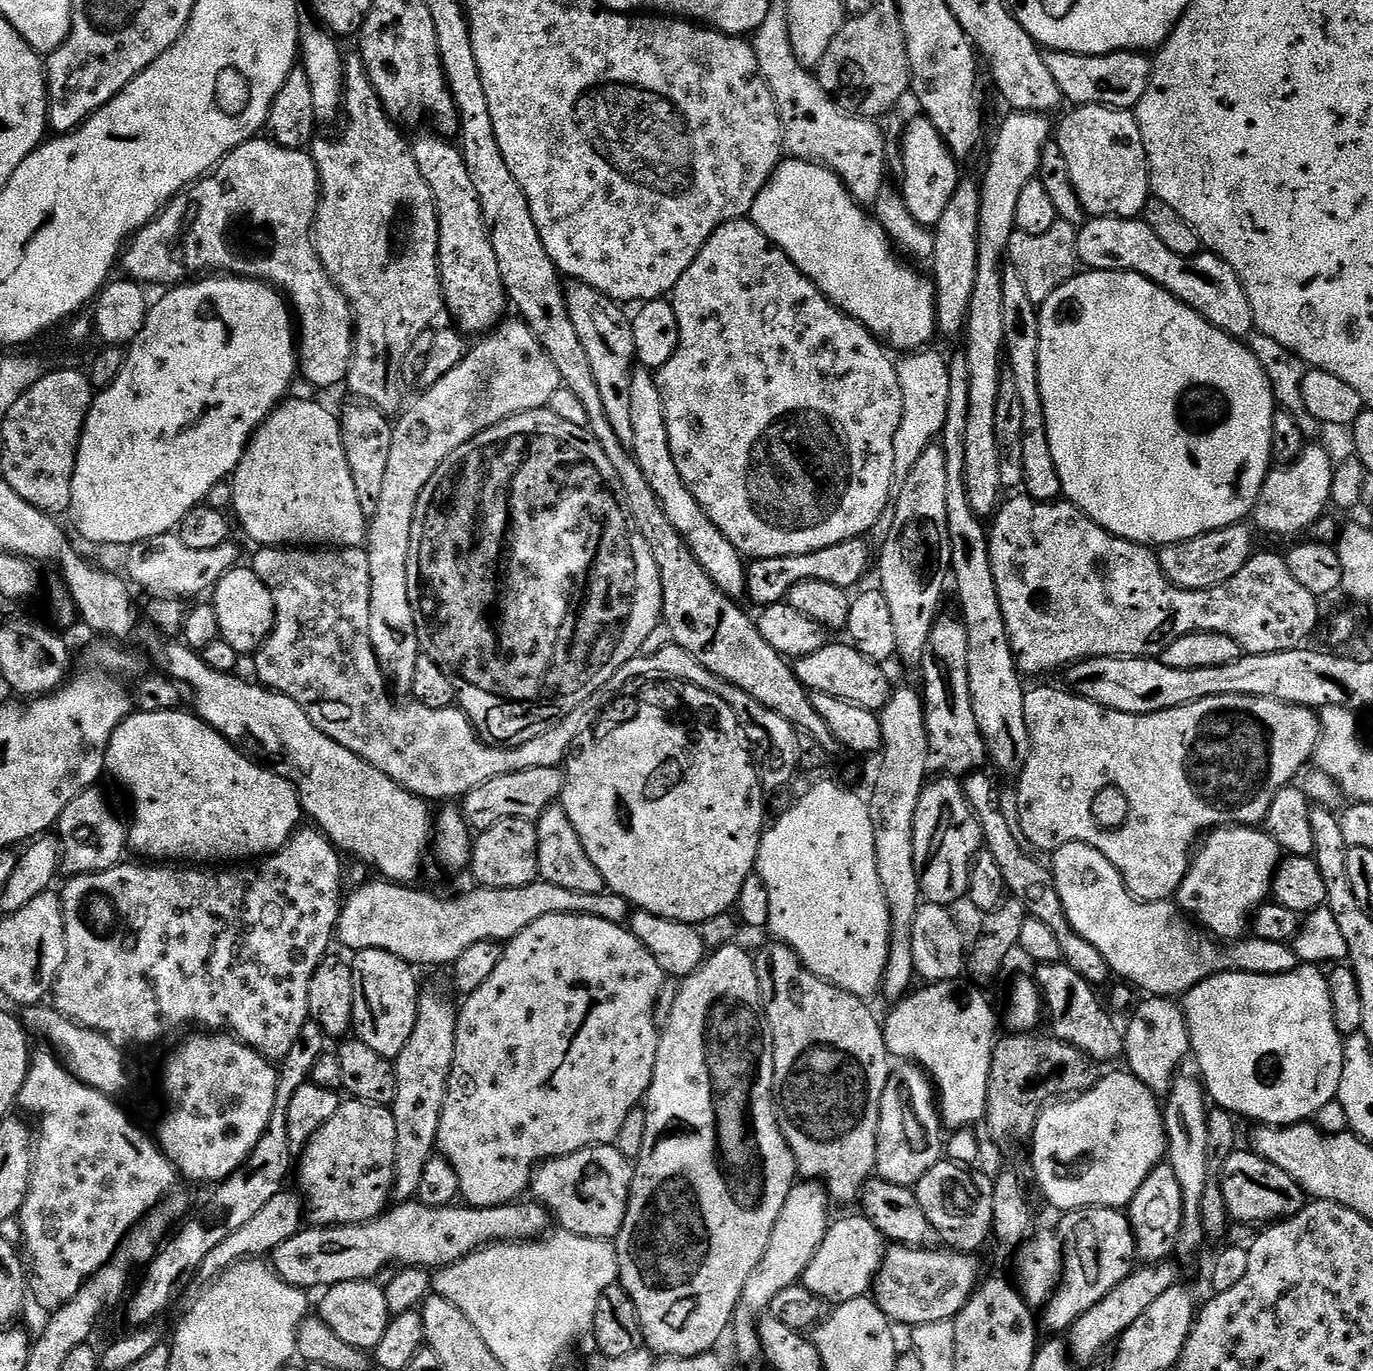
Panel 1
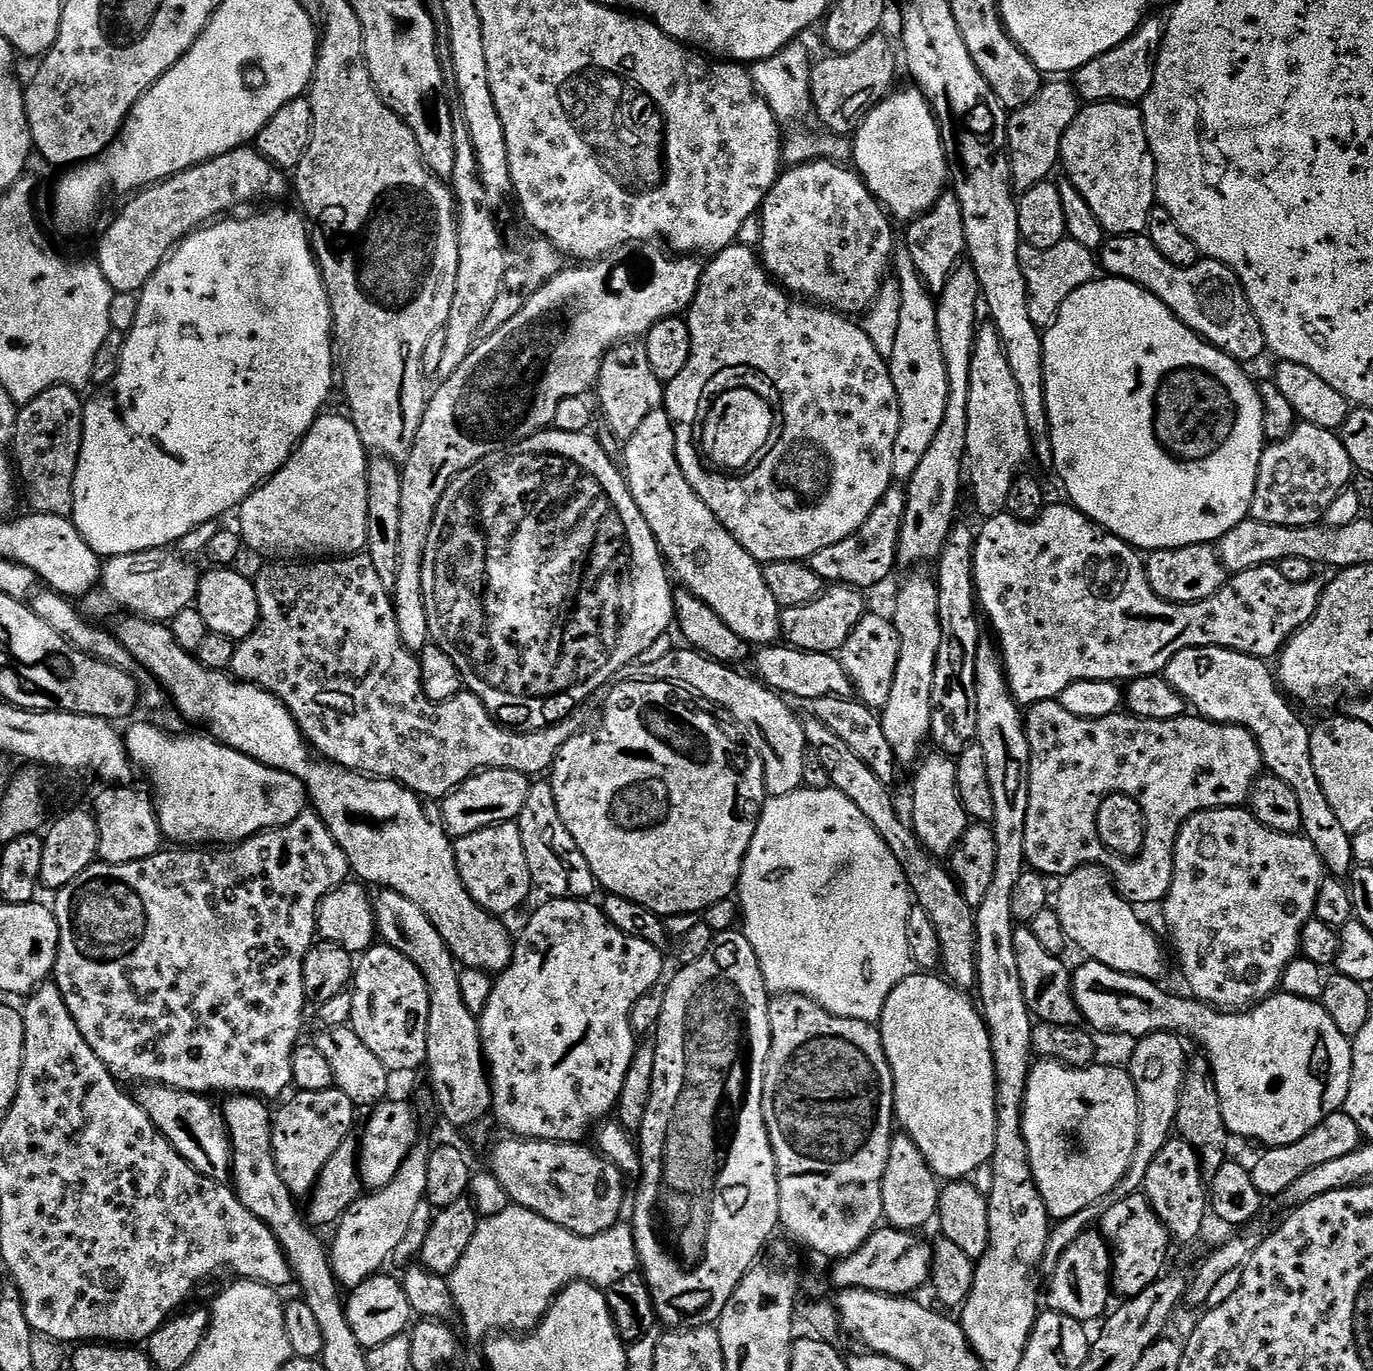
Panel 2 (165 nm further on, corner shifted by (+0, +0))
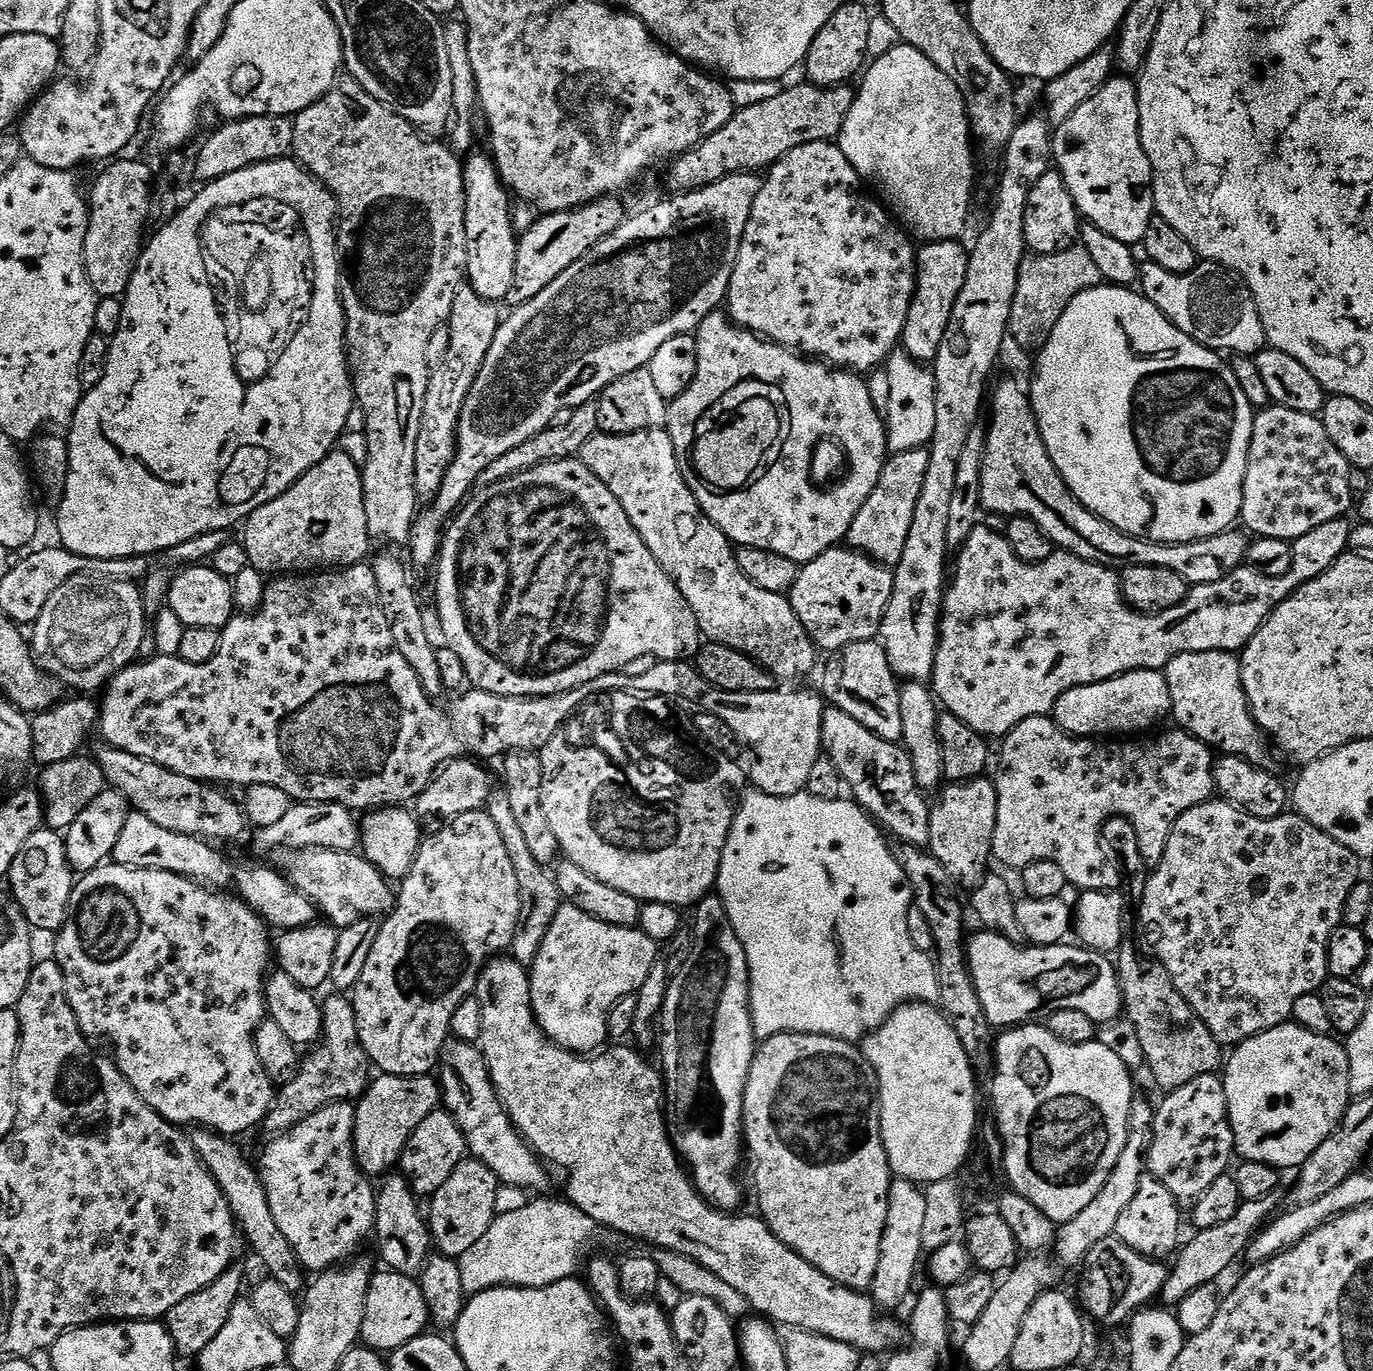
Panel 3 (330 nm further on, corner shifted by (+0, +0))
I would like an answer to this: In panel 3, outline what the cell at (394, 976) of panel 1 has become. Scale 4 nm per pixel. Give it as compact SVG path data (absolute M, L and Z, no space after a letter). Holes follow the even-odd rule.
M481 810L462 814L458 818L447 821L433 836L425 835L416 851L416 861L408 871L398 892L404 896L436 896L436 900L404 900L401 899L396 907L383 917L378 938L374 938L374 946L370 950L370 958L366 958L366 966L362 966L362 978L358 978L350 999L356 1011L356 1025L360 1031L360 1045L366 1050L369 1061L380 1067L379 1071L386 1076L427 1076L437 1067L444 1045L449 1043L452 1030L454 1010L468 996L476 991L476 978L480 975L485 964L493 956L507 953L512 947L514 930L520 917L520 891L518 877L514 875L514 866L510 862L510 854L506 854L506 845L502 842L502 834L498 834L498 826L488 817L487 811Z

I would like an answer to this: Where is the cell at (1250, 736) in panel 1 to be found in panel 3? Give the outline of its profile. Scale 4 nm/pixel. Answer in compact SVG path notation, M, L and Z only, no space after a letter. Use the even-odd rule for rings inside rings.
M1051 715L1046 716L1035 716L1034 718L1026 718L1022 722L1018 722L1018 726L1014 726L1014 730L1010 730L1007 736L1003 737L1002 743L1004 744L1000 748L1000 769L997 770L996 776L994 775L994 783L996 785L997 790L997 802L998 802L998 822L994 826L994 842L992 843L992 855L998 861L1001 860L1002 863L1005 864L1008 868L1016 868L1016 870L1023 870L1023 868L1027 864L1033 864L1034 862L1056 862L1058 864L1059 869L1062 870L1062 874L1066 874L1066 878L1068 879L1069 885L1076 890L1088 890L1093 887L1092 879L1096 876L1096 868L1092 865L1092 855L1096 852L1096 844L1099 845L1101 843L1101 828L1108 819L1113 816L1121 816L1124 819L1128 819L1130 823L1133 824L1134 830L1137 831L1138 842L1140 843L1142 858L1145 860L1146 864L1149 866L1155 866L1160 863L1160 859L1162 858L1162 854L1164 853L1164 847L1166 846L1166 842L1168 841L1168 835L1170 834L1170 830L1174 826L1174 822L1178 822L1178 818L1182 818L1182 814L1186 814L1186 810L1190 810L1194 806L1198 806L1199 804L1205 804L1206 801L1213 799L1216 783L1214 782L1214 774L1212 773L1212 765L1214 763L1214 752L1209 745L1203 744L1198 738L1194 738L1189 734L1189 732L1183 730L1175 730L1176 732L1164 732L1161 736L1153 735L1151 738L1153 740L1148 740L1144 745L1136 744L1132 748L1132 740L1128 738L1120 738L1115 742L1101 742L1096 738L1081 738L1079 736L1070 736L1068 733L1063 732L1059 726L1057 726L1055 720L1052 719Z

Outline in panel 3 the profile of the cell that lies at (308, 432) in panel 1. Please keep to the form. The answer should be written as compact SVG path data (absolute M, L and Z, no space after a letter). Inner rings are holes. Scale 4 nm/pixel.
M342 451L329 452L322 458L322 462L298 477L290 490L251 512L247 520L243 521L243 528L242 543L249 565L263 574L292 574L297 570L343 570L365 561L369 557L367 554L372 539L364 509L361 465L353 462Z

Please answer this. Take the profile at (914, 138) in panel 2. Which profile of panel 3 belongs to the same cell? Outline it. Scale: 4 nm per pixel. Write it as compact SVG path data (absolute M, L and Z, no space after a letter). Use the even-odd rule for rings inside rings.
M903 42L897 43L897 45L897 48L882 53L873 64L871 61L867 65L866 71L859 81L859 83L861 82L860 93L857 94L856 101L852 105L850 103L847 105L844 125L840 131L838 143L842 154L846 154L846 158L854 166L856 173L869 185L872 183L881 192L879 195L882 197L883 203L891 209L895 219L905 229L911 230L917 237L920 235L921 241L924 242L956 240L959 237L959 232L964 228L964 223L968 220L968 203L972 200L972 148L974 152L974 140L970 135L968 109L964 106L964 99L958 90L958 86L954 86L954 82L950 82L950 78L946 78L946 74L942 74L942 70L938 70L938 66L934 66L934 62L930 62L930 58L926 58L926 54L914 50L914 46Z

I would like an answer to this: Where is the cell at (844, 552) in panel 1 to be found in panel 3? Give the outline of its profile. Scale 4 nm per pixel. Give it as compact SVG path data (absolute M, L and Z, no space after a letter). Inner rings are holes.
M915 448L889 455L878 478L878 486L874 486L874 494L866 498L866 506L858 510L858 518L850 522L847 547L854 552L863 552L889 570L895 570L898 562L902 562L906 537L910 535L910 522L914 522L914 506L918 506L918 494L922 494L922 481L926 478L928 454L928 448Z

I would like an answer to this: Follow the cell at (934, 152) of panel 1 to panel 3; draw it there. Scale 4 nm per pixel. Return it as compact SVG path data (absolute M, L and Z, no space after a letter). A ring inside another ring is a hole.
M937 240L925 243L923 247L916 252L916 293L912 295L906 318L902 352L911 360L932 362L938 354L938 346L942 346L942 338L946 338L954 302L958 302L958 294L962 294L962 286L966 286L970 252L956 240Z

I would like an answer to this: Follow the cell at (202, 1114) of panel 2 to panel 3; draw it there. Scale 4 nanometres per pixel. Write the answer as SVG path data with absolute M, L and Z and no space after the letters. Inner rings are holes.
M193 1127L190 1139L196 1155L207 1168L209 1174L216 1180L216 1185L224 1192L224 1198L232 1206L232 1214L236 1218L237 1225L242 1233L243 1239L252 1247L254 1255L260 1259L260 1264L265 1268L267 1275L277 1280L286 1290L294 1294L305 1291L306 1277L305 1269L300 1259L294 1254L290 1242L278 1230L278 1222L274 1222L274 1214L270 1214L270 1202L268 1191L260 1180L260 1173L255 1167L248 1165L246 1157L240 1153L239 1143L233 1142L229 1137L213 1132L210 1128Z

